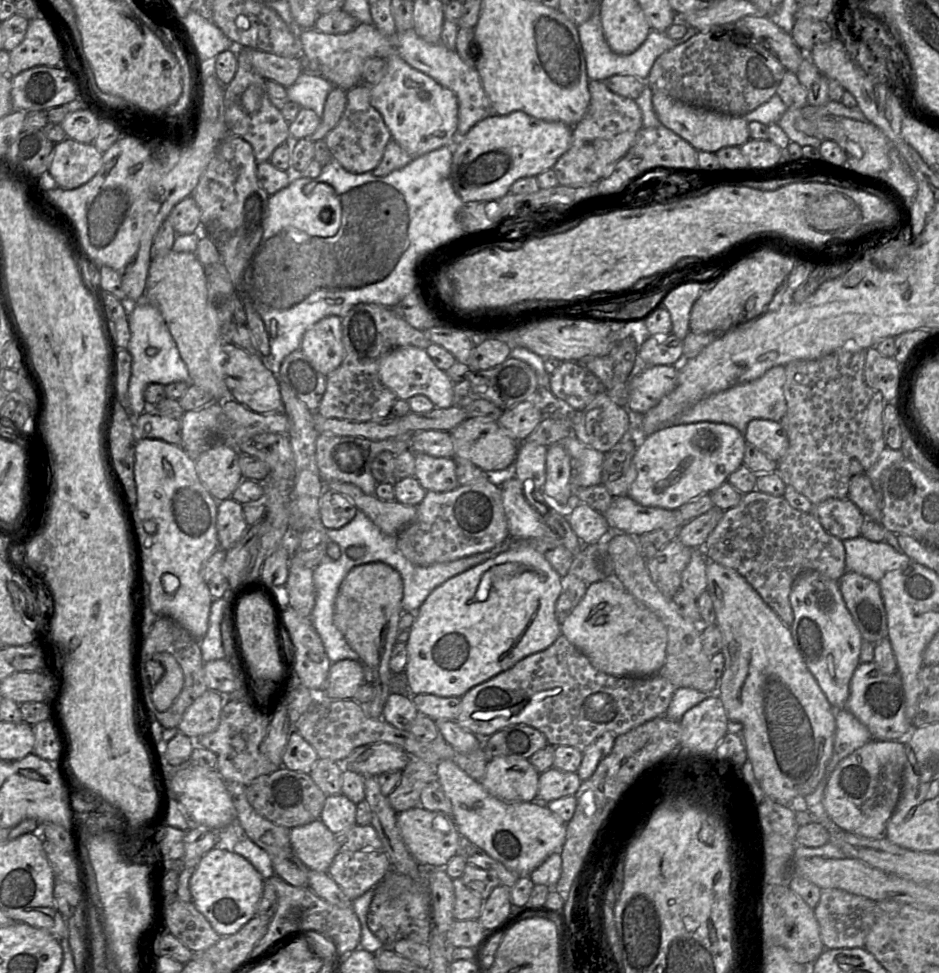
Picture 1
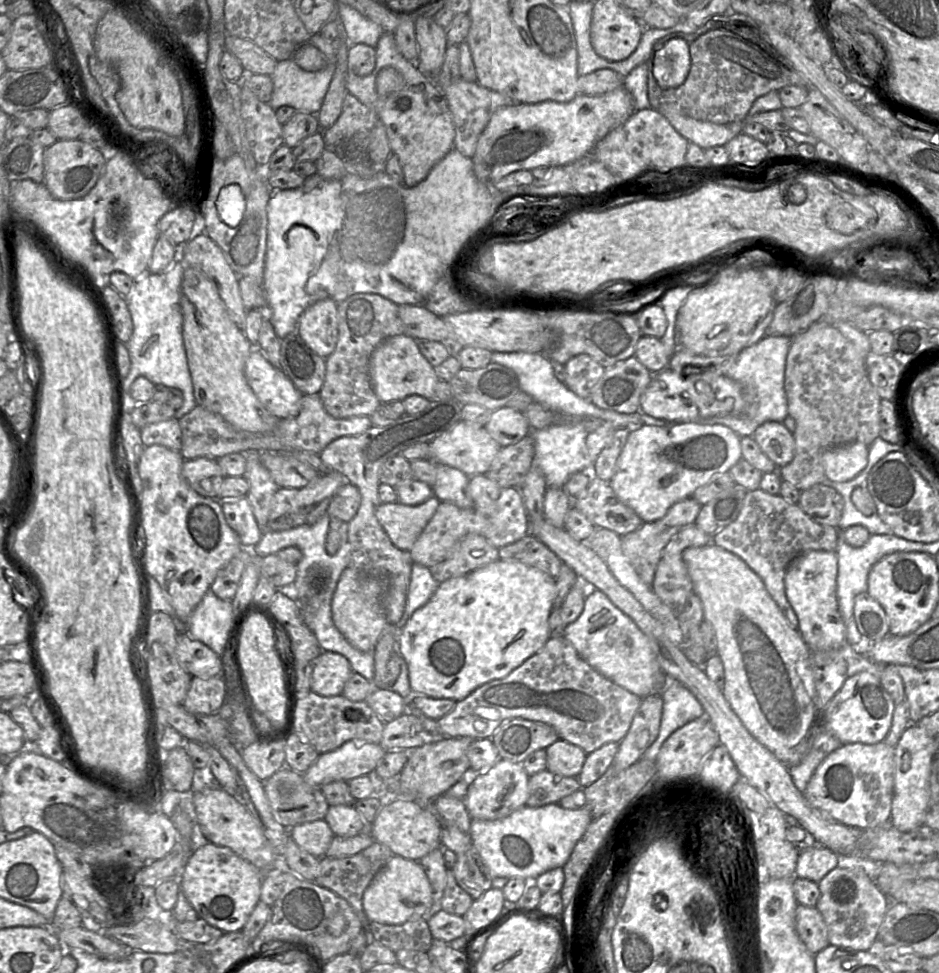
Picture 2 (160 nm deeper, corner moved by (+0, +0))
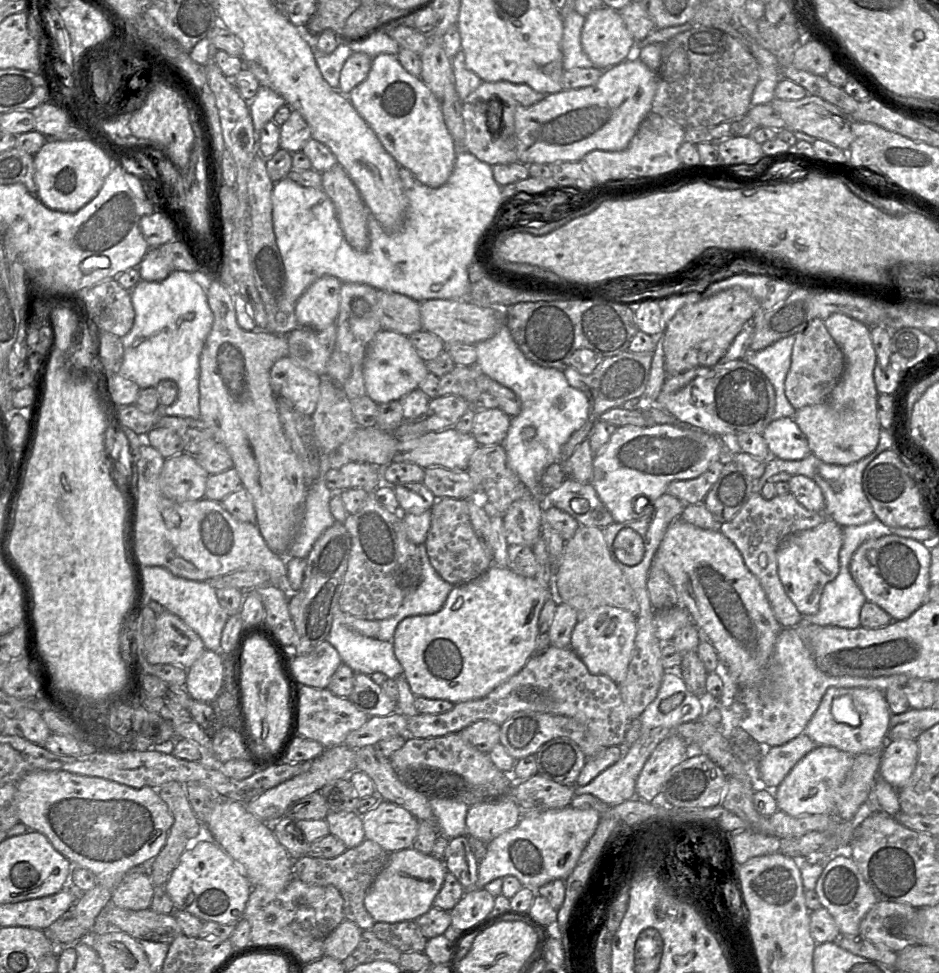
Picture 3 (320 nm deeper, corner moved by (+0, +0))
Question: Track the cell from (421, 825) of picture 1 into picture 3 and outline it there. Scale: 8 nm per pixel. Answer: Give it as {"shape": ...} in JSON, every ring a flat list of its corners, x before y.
{"shape":[[381,800,362,815,365,838,377,842,388,853,413,847,419,820,407,809]]}

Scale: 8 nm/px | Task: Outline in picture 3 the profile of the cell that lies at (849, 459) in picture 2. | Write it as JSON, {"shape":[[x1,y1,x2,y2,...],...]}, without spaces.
{"shape":[[842,313,830,315,824,323,844,354,844,373,822,403,796,409,793,418,807,437,812,454,827,464,849,465,871,454,879,443,879,392,873,374,877,355,871,338,871,328,864,323]]}

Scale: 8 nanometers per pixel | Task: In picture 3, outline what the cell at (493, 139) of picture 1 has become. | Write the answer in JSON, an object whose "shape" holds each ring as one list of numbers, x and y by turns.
{"shape":[[634,49,631,58,604,70,594,85,563,89,560,92,545,95,542,100,531,106,518,106,514,114,517,162,530,165,556,161,580,161,592,150,624,150,640,123,651,112,652,101,657,90,657,73,637,58,636,51,638,49]]}

